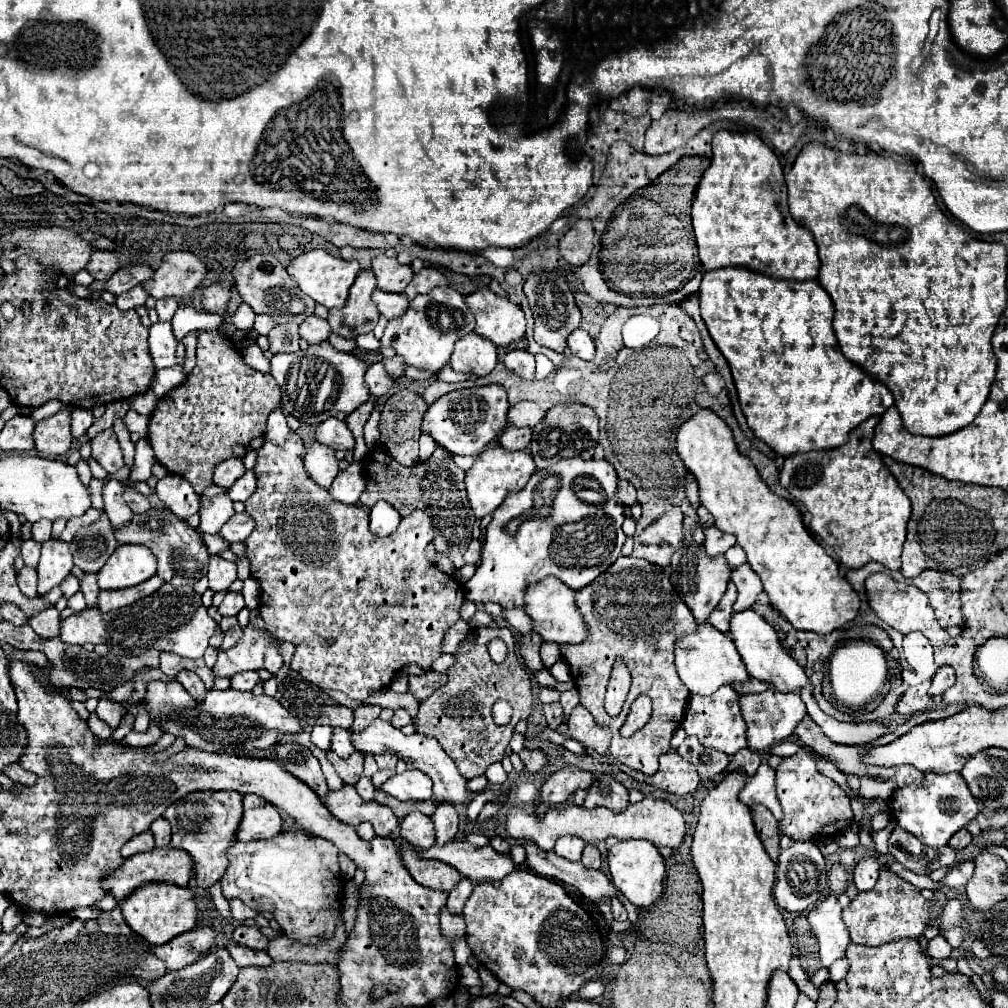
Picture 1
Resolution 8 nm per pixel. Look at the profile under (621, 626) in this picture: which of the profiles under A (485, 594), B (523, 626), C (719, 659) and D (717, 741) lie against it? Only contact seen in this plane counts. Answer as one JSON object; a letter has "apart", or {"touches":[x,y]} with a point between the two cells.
{"A":{"touches":[599,574]},"B":"apart","C":{"touches":[673,658]},"D":{"touches":[685,709]}}

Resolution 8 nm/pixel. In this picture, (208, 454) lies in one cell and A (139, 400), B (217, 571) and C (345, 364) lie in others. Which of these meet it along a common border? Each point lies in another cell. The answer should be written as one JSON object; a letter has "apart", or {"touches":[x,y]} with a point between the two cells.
{"A":{"touches":[154,407]},"B":"apart","C":{"touches":[278,386]}}

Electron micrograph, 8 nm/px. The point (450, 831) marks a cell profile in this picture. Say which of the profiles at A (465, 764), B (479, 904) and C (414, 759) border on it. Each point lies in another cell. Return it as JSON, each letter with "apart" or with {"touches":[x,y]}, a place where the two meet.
{"A":"apart","B":"apart","C":{"touches":[447,802]}}

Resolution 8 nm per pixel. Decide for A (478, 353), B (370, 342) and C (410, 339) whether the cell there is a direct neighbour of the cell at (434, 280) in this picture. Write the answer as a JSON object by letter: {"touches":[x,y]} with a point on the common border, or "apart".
{"A":"apart","B":"apart","C":{"touches":[428,292]}}

